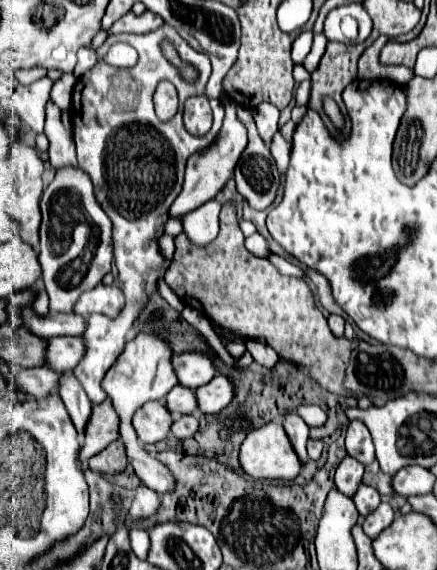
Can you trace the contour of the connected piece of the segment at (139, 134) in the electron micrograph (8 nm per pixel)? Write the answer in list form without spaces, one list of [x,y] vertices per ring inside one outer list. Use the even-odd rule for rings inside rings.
[[[164,25],[158,31],[150,31],[146,35],[120,33],[116,37],[108,37],[104,45],[98,49],[98,55],[100,55],[100,61],[96,63],[96,67],[84,73],[76,81],[76,87],[72,93],[72,97],[78,97],[78,115],[80,115],[80,121],[74,125],[74,143],[76,143],[78,167],[90,175],[94,183],[96,199],[114,223],[112,237],[116,245],[114,257],[118,267],[118,287],[122,289],[124,295],[128,295],[128,305],[114,319],[104,317],[100,313],[94,313],[88,317],[88,327],[84,331],[86,355],[80,361],[80,365],[74,369],[74,377],[80,381],[80,385],[84,387],[86,395],[94,405],[106,399],[102,389],[104,373],[124,351],[124,343],[126,343],[124,337],[128,329],[134,325],[140,311],[148,305],[150,297],[158,293],[158,281],[168,271],[168,265],[172,265],[172,259],[166,259],[162,255],[158,239],[164,235],[168,209],[182,189],[186,159],[192,153],[212,145],[224,119],[222,103],[218,99],[210,99],[210,107],[214,113],[212,129],[202,137],[190,135],[186,131],[182,121],[184,101],[192,95],[204,95],[206,83],[210,77],[210,61],[204,53],[194,51],[170,25]],[[118,41],[124,41],[138,51],[138,63],[126,71],[116,69],[102,61],[110,45]],[[162,41],[170,41],[180,58],[190,61],[200,71],[200,77],[194,85],[178,77],[176,67],[166,59],[162,51]],[[162,79],[174,83],[180,97],[180,111],[170,121],[160,121],[152,107],[154,89]]]

